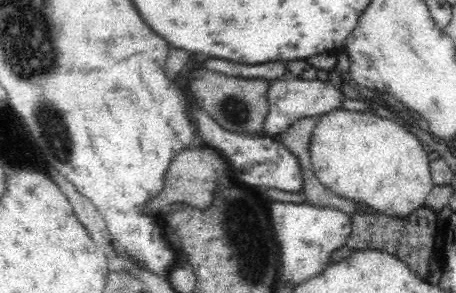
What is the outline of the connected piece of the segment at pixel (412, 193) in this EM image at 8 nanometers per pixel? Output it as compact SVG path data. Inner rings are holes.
M340 110L321 115L309 144L316 178L336 195L366 202L376 212L410 214L425 206L431 190L430 160L413 130L380 114Z

